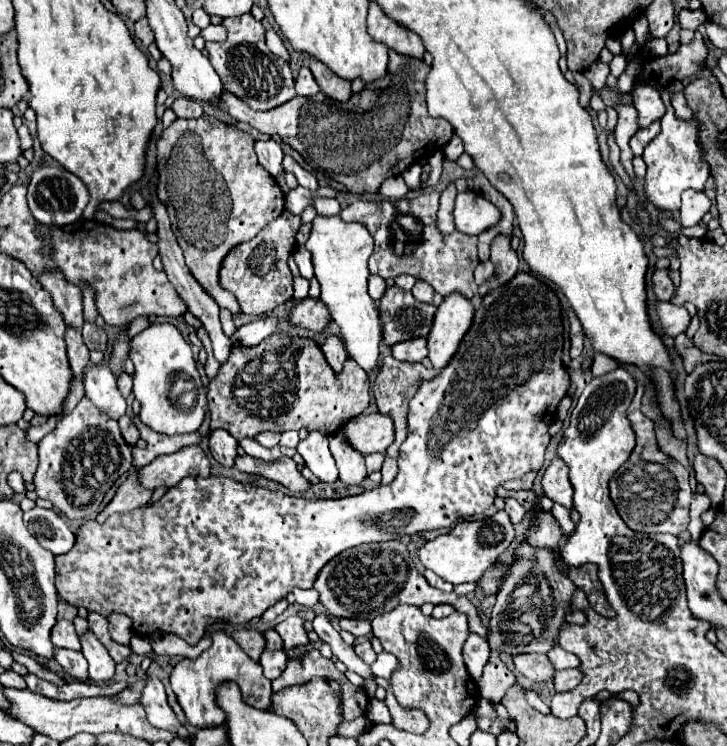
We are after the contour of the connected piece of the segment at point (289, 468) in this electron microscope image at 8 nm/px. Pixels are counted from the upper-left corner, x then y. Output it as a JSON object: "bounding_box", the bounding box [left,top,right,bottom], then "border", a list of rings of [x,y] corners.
{"bounding_box":[235,454,309,492],"border":[[[245,454],[245,456],[237,458],[235,468],[241,470],[241,472],[249,472],[249,474],[257,474],[257,476],[275,480],[291,492],[303,492],[303,490],[309,488],[309,482],[301,476],[293,458],[281,456],[281,460],[265,462],[265,460],[259,460],[259,458],[253,458],[253,456]]]}

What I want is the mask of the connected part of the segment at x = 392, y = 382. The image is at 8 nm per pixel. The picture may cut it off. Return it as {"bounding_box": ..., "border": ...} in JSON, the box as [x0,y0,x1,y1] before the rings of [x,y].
{"bounding_box":[373,356,435,458],"border":[[[393,356],[383,358],[379,372],[377,372],[377,380],[373,386],[373,396],[377,402],[377,408],[381,414],[387,414],[393,418],[395,422],[395,442],[393,446],[387,450],[387,456],[397,458],[399,456],[399,446],[403,444],[405,436],[407,436],[407,410],[409,410],[409,400],[411,396],[415,396],[415,392],[419,390],[419,384],[425,380],[435,378],[435,370],[427,370],[423,364],[407,364],[407,362],[399,362]]]}

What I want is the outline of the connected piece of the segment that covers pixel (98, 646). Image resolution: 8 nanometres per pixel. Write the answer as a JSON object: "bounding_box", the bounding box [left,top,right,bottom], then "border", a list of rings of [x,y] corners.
{"bounding_box":[81,632,115,682],"border":[[[87,632],[81,638],[81,646],[83,646],[83,656],[89,662],[89,678],[93,682],[111,680],[115,676],[115,662],[107,654],[105,646],[93,636],[93,632]]]}

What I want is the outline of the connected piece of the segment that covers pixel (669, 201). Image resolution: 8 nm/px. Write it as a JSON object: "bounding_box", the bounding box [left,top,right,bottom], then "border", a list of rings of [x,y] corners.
{"bounding_box":[643,88,709,210],"border":[[[661,88],[660,95],[667,108],[665,116],[661,118],[661,134],[653,138],[645,152],[643,160],[647,158],[647,176],[645,176],[645,198],[659,210],[679,210],[681,204],[681,194],[687,188],[693,188],[697,192],[703,192],[705,182],[709,178],[709,166],[701,156],[701,148],[697,144],[697,132],[699,124],[697,122],[683,122],[673,114],[673,108],[670,102],[666,102],[666,88]]]}

